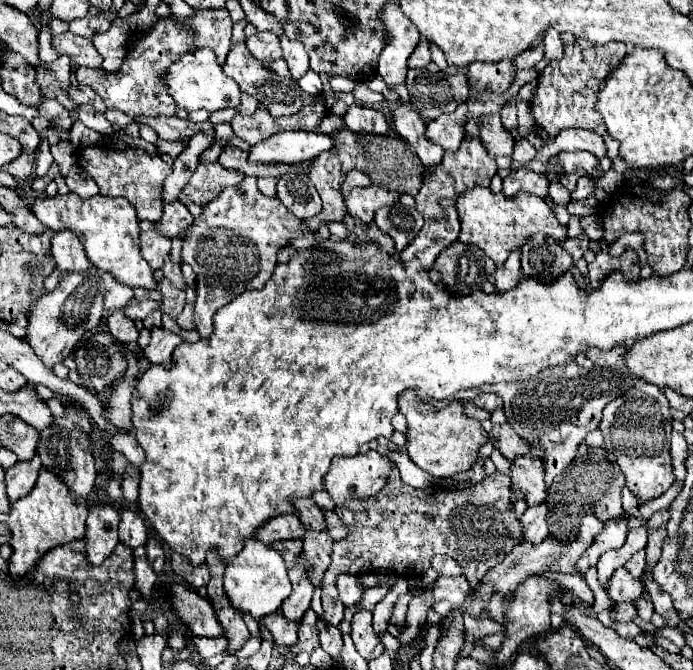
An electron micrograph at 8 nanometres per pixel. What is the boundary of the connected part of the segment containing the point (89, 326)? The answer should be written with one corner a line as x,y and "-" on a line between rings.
90,268
88,272
68,272
68,276
62,276
60,286
54,292
46,292
32,304
28,314
28,326
24,340
30,344
30,348
36,352
36,356
52,368
56,362
62,362
68,358
76,346
76,342
88,332
94,330
102,318
102,302
104,302
104,282
96,268

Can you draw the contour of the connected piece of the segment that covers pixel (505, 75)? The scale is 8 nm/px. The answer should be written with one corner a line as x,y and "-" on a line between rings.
502,60
502,62
472,62
468,66
468,80
470,80
470,92
480,94
484,90
488,92
506,92
510,84
514,82
514,62

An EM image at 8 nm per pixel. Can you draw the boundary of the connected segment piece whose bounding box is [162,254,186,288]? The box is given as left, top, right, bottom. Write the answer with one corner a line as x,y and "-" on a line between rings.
170,254
164,258
162,274
164,274
176,288
186,288
186,282
184,282
184,276
182,276
181,265
178,264
178,262
174,262
174,260
170,258

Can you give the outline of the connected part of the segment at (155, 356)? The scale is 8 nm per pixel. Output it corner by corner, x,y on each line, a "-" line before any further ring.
152,328
152,340
148,344
148,348
144,350
144,356
152,362
152,364
160,364
164,368
172,368
172,350
182,342
182,338
166,328

